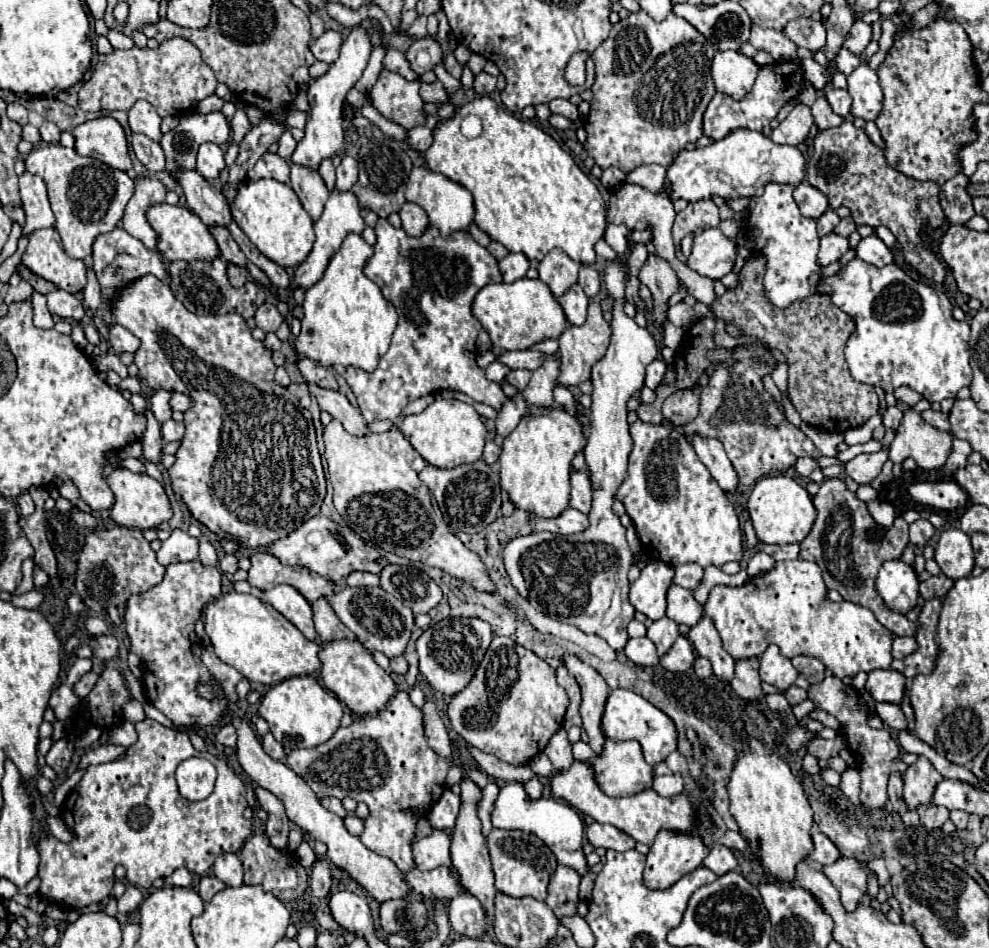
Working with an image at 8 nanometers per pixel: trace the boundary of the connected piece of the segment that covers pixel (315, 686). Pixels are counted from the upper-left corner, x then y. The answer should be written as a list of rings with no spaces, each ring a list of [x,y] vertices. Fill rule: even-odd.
[[[312,676],[288,678],[272,686],[258,706],[258,716],[268,722],[270,734],[284,746],[286,752],[296,748],[314,748],[326,742],[340,726],[342,714],[344,710],[340,700],[334,694],[326,692]]]

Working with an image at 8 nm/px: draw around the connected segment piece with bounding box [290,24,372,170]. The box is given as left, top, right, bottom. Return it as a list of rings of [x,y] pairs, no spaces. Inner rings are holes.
[[[356,26],[352,28],[352,32],[346,36],[346,40],[342,42],[340,48],[340,58],[330,64],[330,70],[312,80],[308,86],[308,102],[310,102],[310,110],[308,110],[308,122],[306,122],[306,136],[302,142],[298,142],[290,162],[298,164],[298,166],[306,166],[310,170],[318,170],[320,162],[324,158],[332,158],[344,144],[344,130],[342,130],[342,106],[344,106],[344,98],[346,92],[358,82],[358,78],[362,76],[368,58],[372,54],[372,42],[370,42],[370,34],[366,26]]]

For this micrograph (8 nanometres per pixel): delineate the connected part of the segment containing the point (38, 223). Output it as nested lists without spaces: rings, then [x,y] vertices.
[[[24,172],[20,176],[20,198],[26,212],[24,234],[32,234],[38,228],[54,228],[56,220],[46,196],[46,184],[40,176],[34,176],[30,172]]]

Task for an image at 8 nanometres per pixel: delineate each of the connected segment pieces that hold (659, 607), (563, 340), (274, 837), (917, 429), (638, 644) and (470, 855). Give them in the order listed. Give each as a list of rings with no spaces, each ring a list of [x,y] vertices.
[[[648,560],[640,578],[630,588],[632,606],[650,620],[660,620],[666,614],[666,592],[672,584],[674,568],[662,560]]]
[[[598,302],[588,304],[588,318],[582,326],[568,326],[566,332],[558,338],[560,342],[560,374],[558,374],[558,384],[562,386],[578,386],[584,380],[590,380],[590,370],[592,366],[604,356],[608,344],[610,344],[610,324],[602,316],[602,308]]]
[[[256,786],[254,794],[260,802],[260,806],[268,812],[268,822],[266,822],[266,836],[270,838],[270,842],[274,844],[274,848],[278,850],[286,850],[286,842],[288,842],[288,816],[284,812],[284,804],[280,802],[280,798],[276,798],[272,792]]]
[[[908,410],[904,414],[904,420],[898,428],[898,434],[890,446],[890,460],[900,464],[904,458],[914,458],[916,464],[922,468],[922,470],[940,470],[944,464],[946,464],[946,458],[952,450],[952,434],[950,432],[942,432],[942,430],[936,430],[934,426],[926,424],[922,420],[922,416],[916,412],[916,410]]]
[[[646,636],[644,638],[630,638],[624,652],[638,666],[656,666],[660,662],[654,642]]]
[[[462,778],[460,788],[462,788],[462,792],[460,792],[462,804],[460,804],[460,814],[456,818],[456,824],[452,833],[452,846],[450,846],[452,866],[460,874],[462,886],[472,896],[476,896],[482,902],[482,906],[486,908],[486,914],[488,914],[488,922],[492,924],[492,920],[494,920],[492,912],[494,912],[496,888],[494,888],[494,872],[492,872],[492,866],[490,866],[486,838],[482,836],[482,824],[480,824],[480,818],[478,818],[478,802],[482,798],[482,790],[470,778]]]

